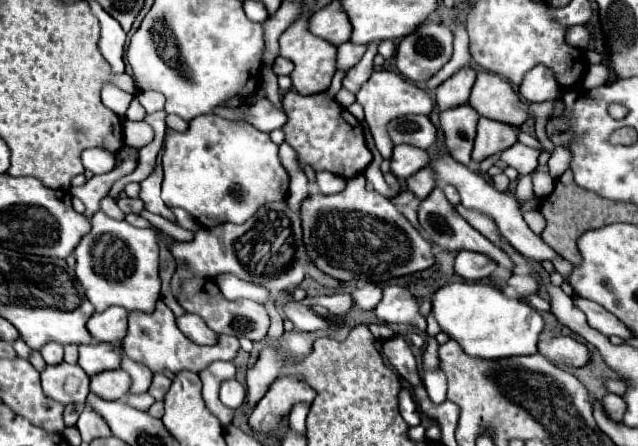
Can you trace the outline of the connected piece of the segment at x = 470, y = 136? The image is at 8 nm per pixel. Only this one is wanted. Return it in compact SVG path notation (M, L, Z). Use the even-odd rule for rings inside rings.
M469 103L445 109L441 113L441 131L445 133L445 145L451 157L463 165L471 163L477 121L479 113Z

